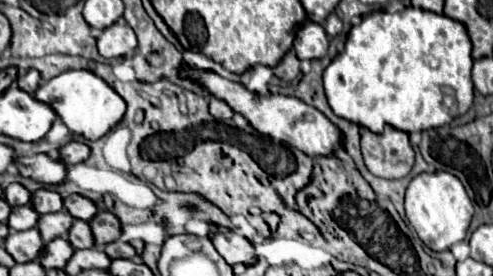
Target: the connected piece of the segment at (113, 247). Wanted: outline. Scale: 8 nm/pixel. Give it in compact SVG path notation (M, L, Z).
M117 240L117 242L111 242L105 246L105 254L115 260L115 258L135 258L135 248L129 244L129 242L123 242L123 240Z

